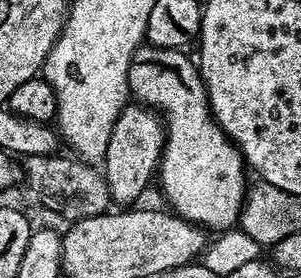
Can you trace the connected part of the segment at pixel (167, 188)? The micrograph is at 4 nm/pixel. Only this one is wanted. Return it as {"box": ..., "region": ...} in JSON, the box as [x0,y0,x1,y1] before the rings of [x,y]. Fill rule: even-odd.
{"box":[129,46,247,230],"region":[[[142,46],[133,55],[129,64],[129,90],[132,99],[156,110],[165,126],[165,148],[161,152],[159,184],[170,209],[176,215],[200,224],[206,230],[224,230],[240,221],[241,208],[245,206],[247,165],[233,139],[217,125],[213,111],[209,109],[209,95],[201,77],[200,67],[185,57],[179,48]]]}

